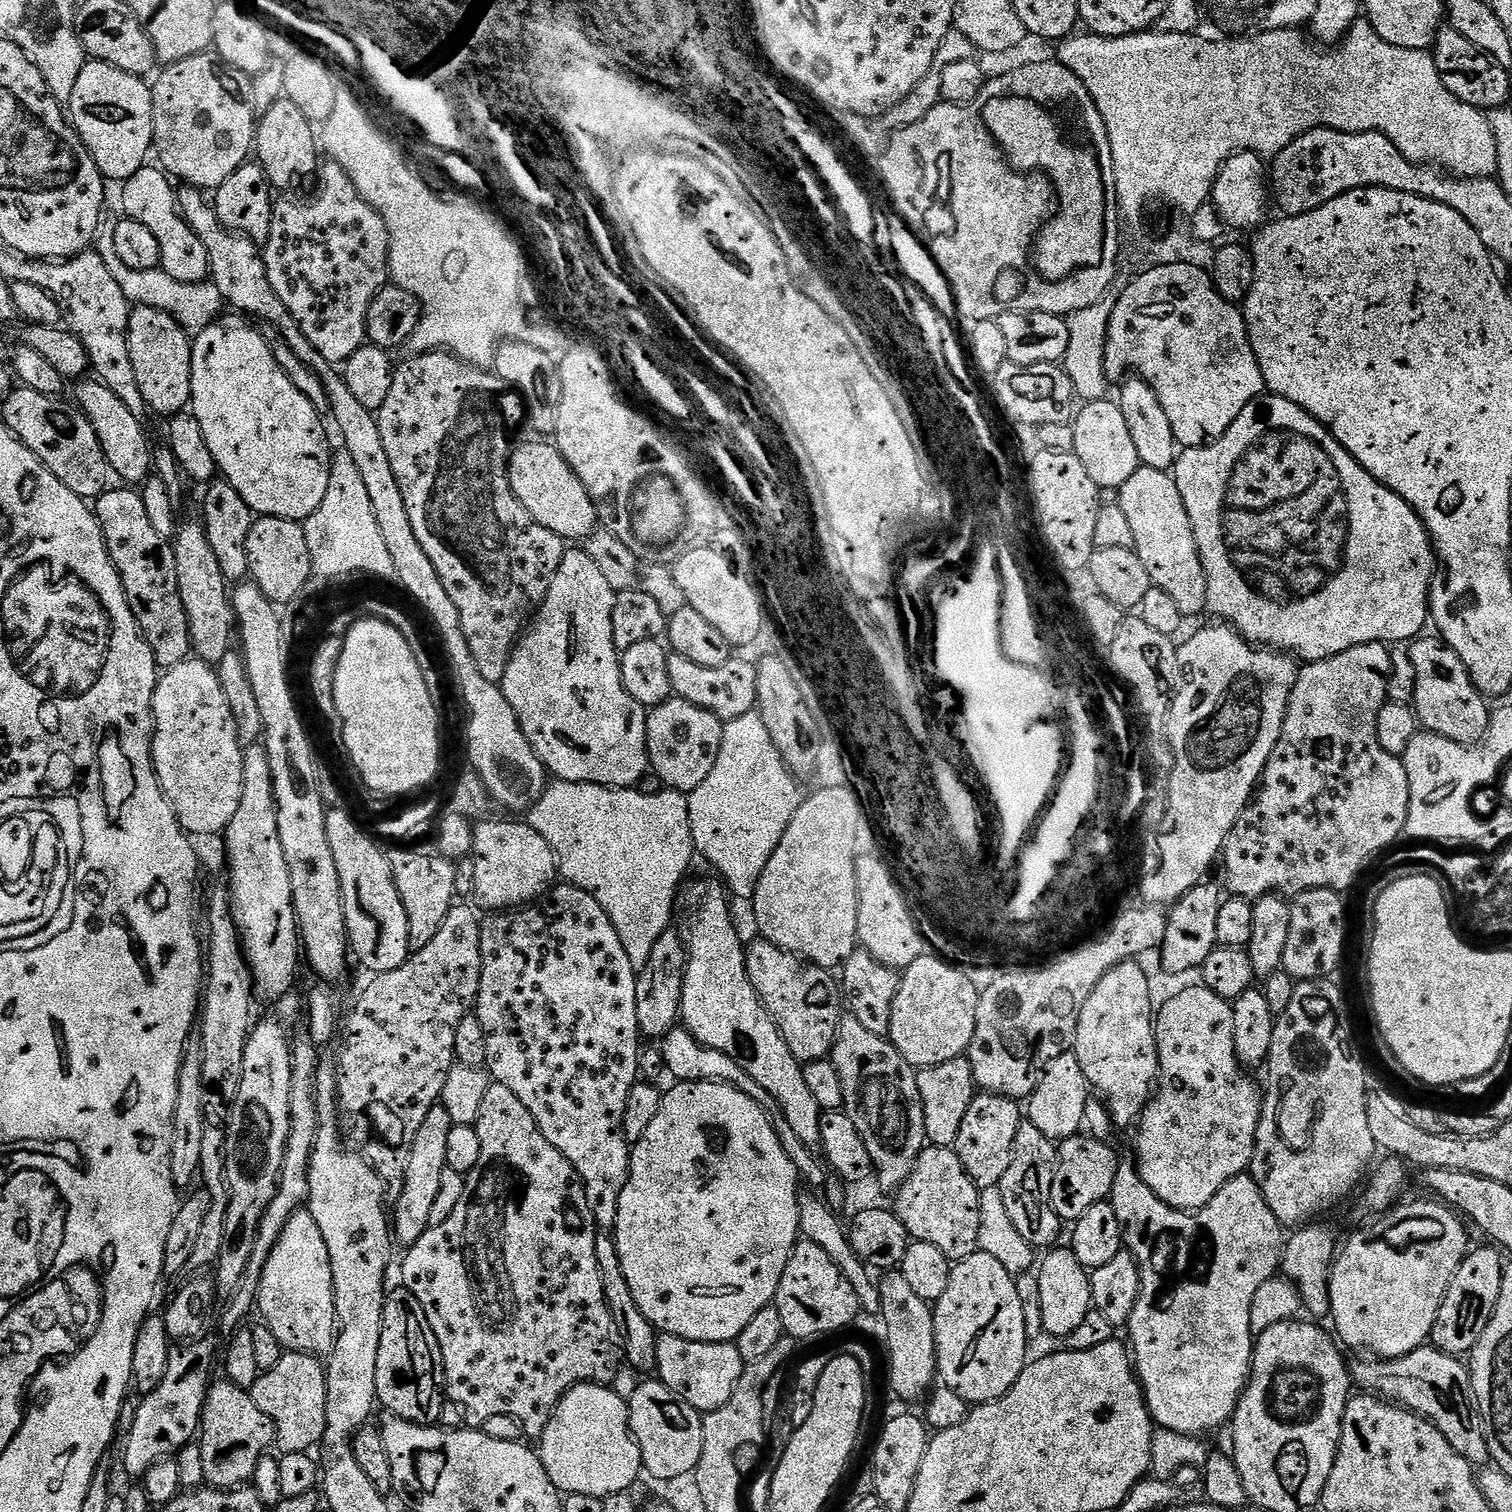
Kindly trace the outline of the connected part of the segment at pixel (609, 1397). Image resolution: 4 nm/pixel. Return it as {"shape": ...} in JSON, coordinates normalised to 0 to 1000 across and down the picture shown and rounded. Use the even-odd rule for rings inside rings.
{"shape":[[[380,915],[369,927],[364,940],[361,940],[361,946],[356,950],[356,955],[358,970],[361,970],[364,980],[371,988],[390,988],[400,991],[415,987],[415,983],[425,976],[423,960],[415,943],[415,927],[409,924],[405,917]]]}

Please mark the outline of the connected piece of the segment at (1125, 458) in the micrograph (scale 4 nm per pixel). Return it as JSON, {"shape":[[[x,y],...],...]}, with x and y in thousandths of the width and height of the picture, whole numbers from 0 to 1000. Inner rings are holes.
{"shape":[[[731,263],[729,265],[721,265],[716,268],[717,271],[711,273],[708,278],[710,284],[710,295],[709,298],[711,299],[713,306],[718,308],[718,313],[724,316],[724,319],[729,324],[741,323],[755,308],[753,303],[750,292],[747,290],[745,278],[742,276],[742,271],[737,264]]]}

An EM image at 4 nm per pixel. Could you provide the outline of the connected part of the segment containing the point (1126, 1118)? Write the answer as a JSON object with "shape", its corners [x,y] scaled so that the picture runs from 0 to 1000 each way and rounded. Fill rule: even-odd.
{"shape":[[[751,634],[743,635],[733,642],[724,652],[716,671],[713,673],[713,681],[710,695],[718,710],[720,718],[728,722],[729,727],[733,729],[733,735],[741,746],[748,747],[757,736],[757,732],[763,724],[763,718],[767,710],[765,694],[765,678],[763,677],[763,664],[762,667],[762,653],[757,640]]]}

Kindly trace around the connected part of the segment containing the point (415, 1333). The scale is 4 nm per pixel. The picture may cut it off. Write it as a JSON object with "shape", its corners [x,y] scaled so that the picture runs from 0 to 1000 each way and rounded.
{"shape":[[[266,851],[256,855],[254,861],[254,871],[253,872],[253,888],[250,890],[250,919],[249,925],[252,932],[255,931],[255,935],[263,937],[264,939],[271,939],[272,942],[282,942],[284,943],[289,941],[288,936],[291,934],[291,931],[295,929],[295,921],[294,920],[294,904],[292,903],[292,893],[290,893],[290,885],[287,885],[287,880],[284,880],[284,874],[282,874],[282,866],[279,866],[279,863],[274,856],[271,856]]]}

